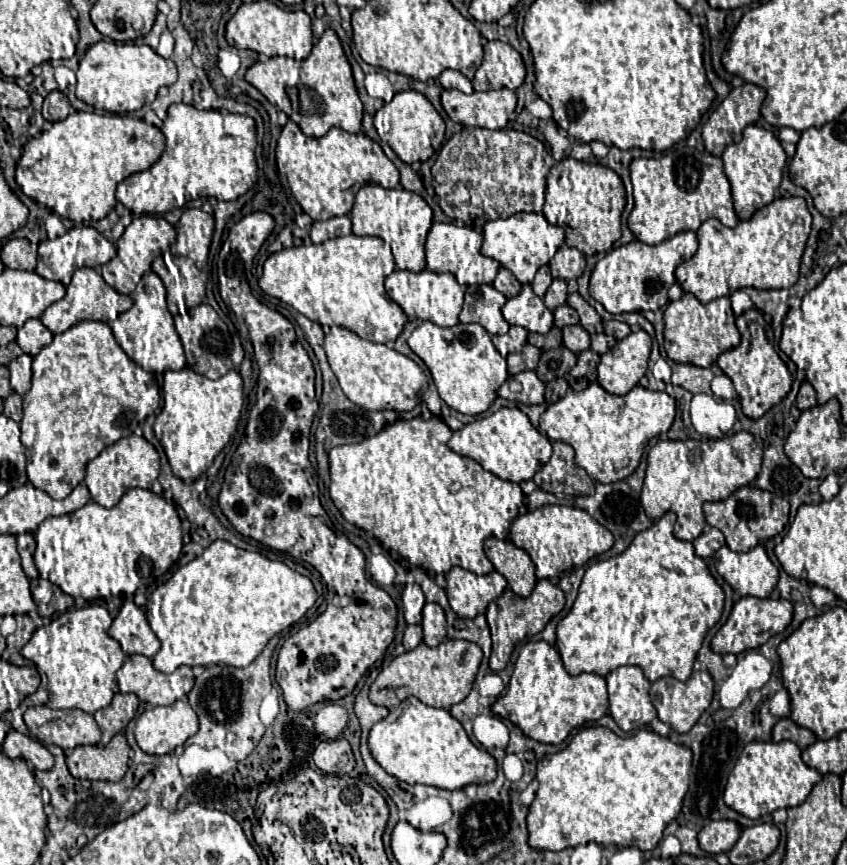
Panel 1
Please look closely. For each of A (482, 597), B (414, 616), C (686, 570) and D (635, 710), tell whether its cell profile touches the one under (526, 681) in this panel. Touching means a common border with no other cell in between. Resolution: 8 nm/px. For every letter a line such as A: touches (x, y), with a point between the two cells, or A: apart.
A: apart
B: apart
C: touches (579, 673)
D: touches (607, 694)

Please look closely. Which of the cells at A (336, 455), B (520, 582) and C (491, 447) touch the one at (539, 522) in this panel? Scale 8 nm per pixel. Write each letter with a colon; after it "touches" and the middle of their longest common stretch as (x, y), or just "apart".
A: touches (511, 525)
B: touches (527, 554)
C: apart

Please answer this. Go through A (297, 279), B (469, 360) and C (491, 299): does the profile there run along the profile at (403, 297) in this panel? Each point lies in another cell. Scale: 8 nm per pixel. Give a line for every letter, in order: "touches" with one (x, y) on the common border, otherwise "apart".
A: touches (390, 297)
B: touches (439, 325)
C: touches (462, 304)

